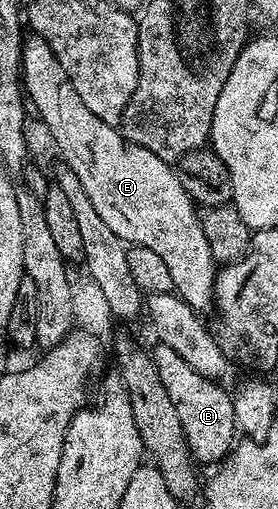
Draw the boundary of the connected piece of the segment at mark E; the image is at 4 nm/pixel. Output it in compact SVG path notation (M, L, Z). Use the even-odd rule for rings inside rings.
M34 33L28 34L23 40L22 89L30 106L35 106L36 113L43 118L56 149L63 154L60 155L62 162L67 163L73 173L77 173L81 185L85 185L85 193L89 193L89 201L93 201L93 209L101 213L105 225L109 225L109 229L113 229L113 233L117 233L124 244L153 249L153 253L157 253L157 257L161 257L161 261L165 261L169 268L175 286L174 294L184 299L193 310L210 312L215 302L217 264L199 224L199 211L183 187L180 172L172 164L157 157L157 153L128 143L118 126L97 117L97 113L91 113L85 101L77 97L77 89L73 89L53 49L49 49L47 42Z

